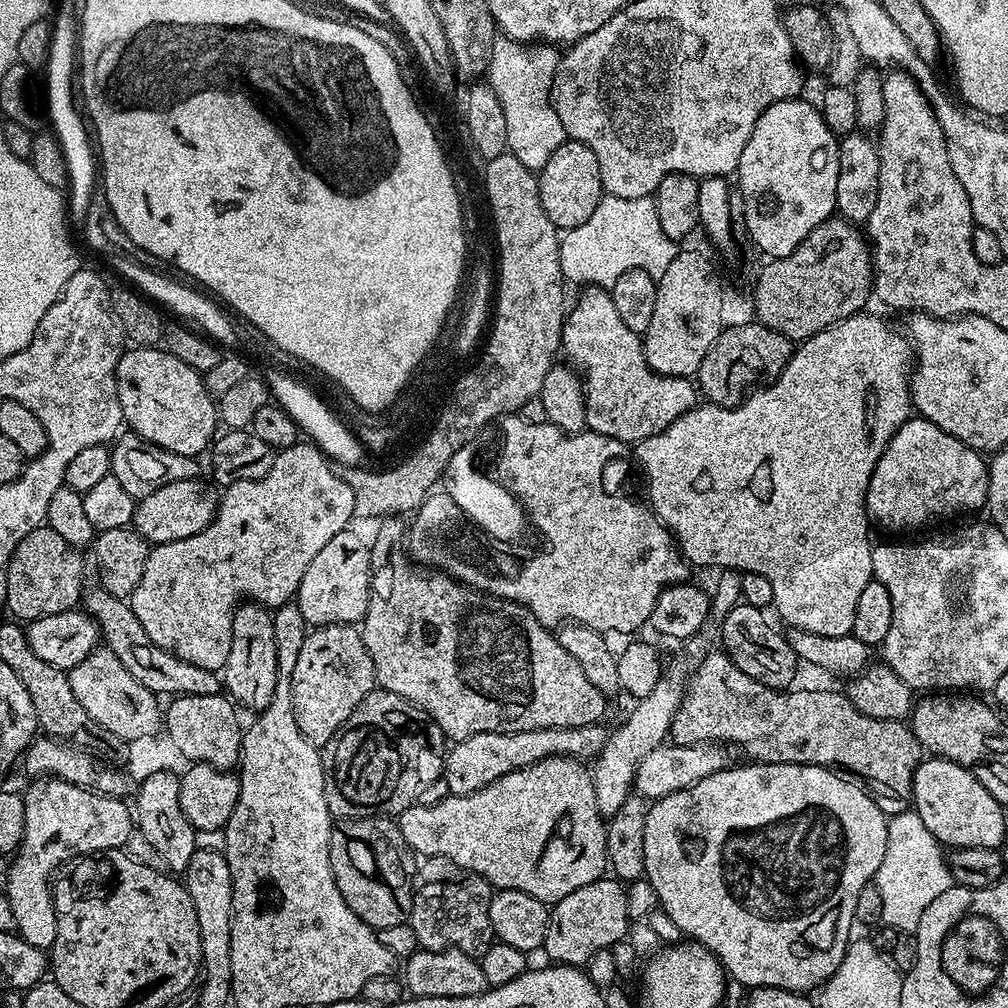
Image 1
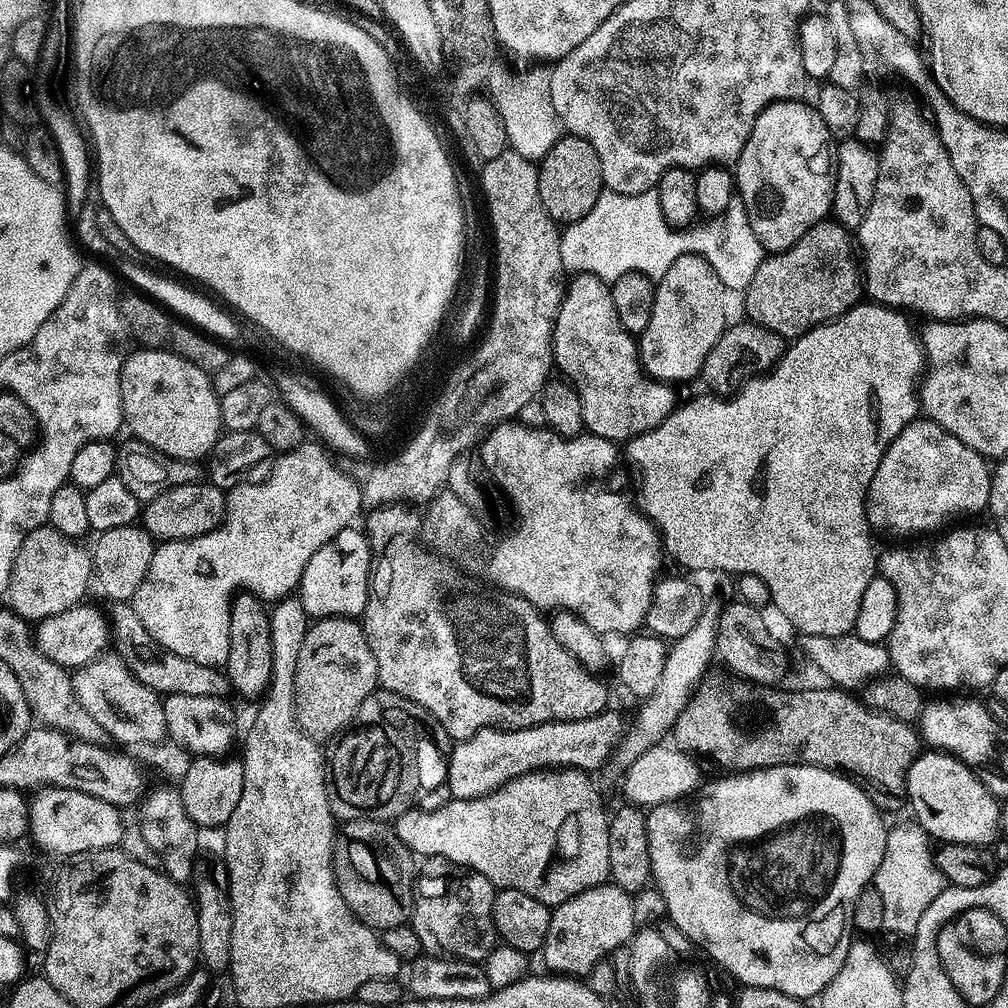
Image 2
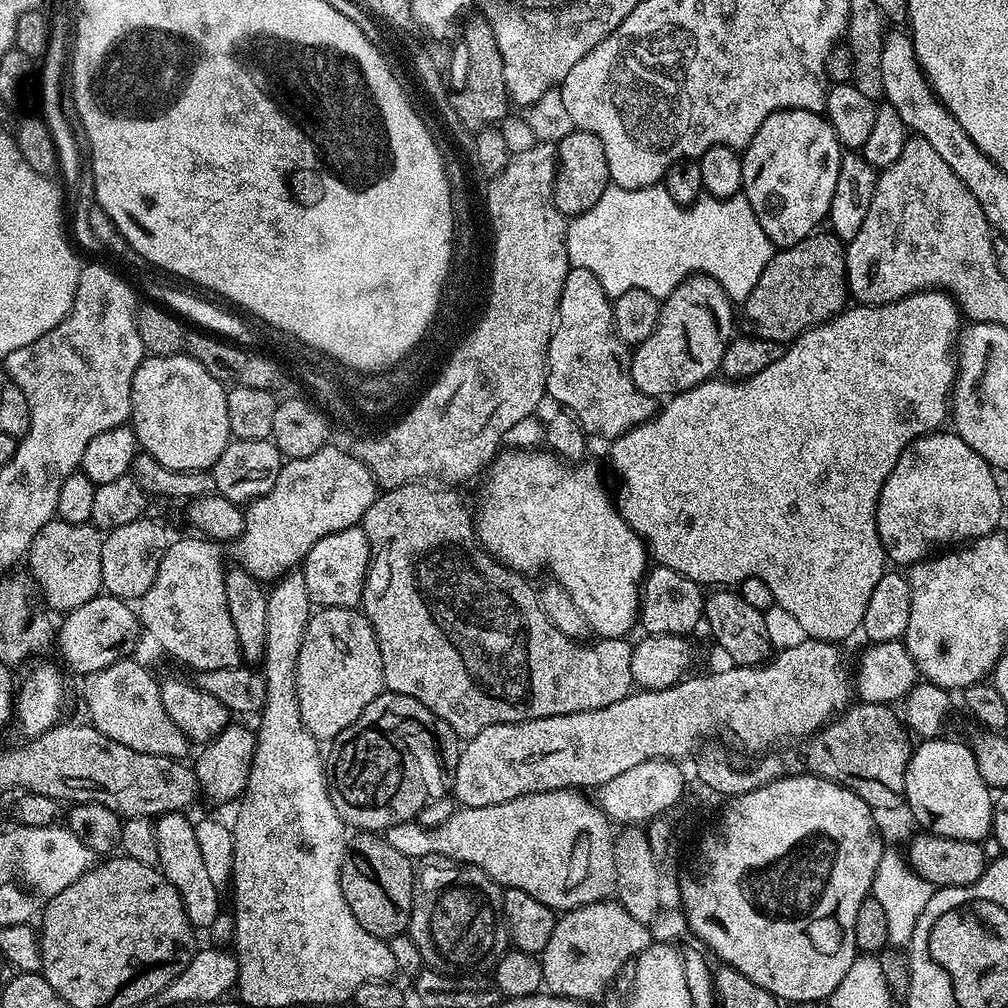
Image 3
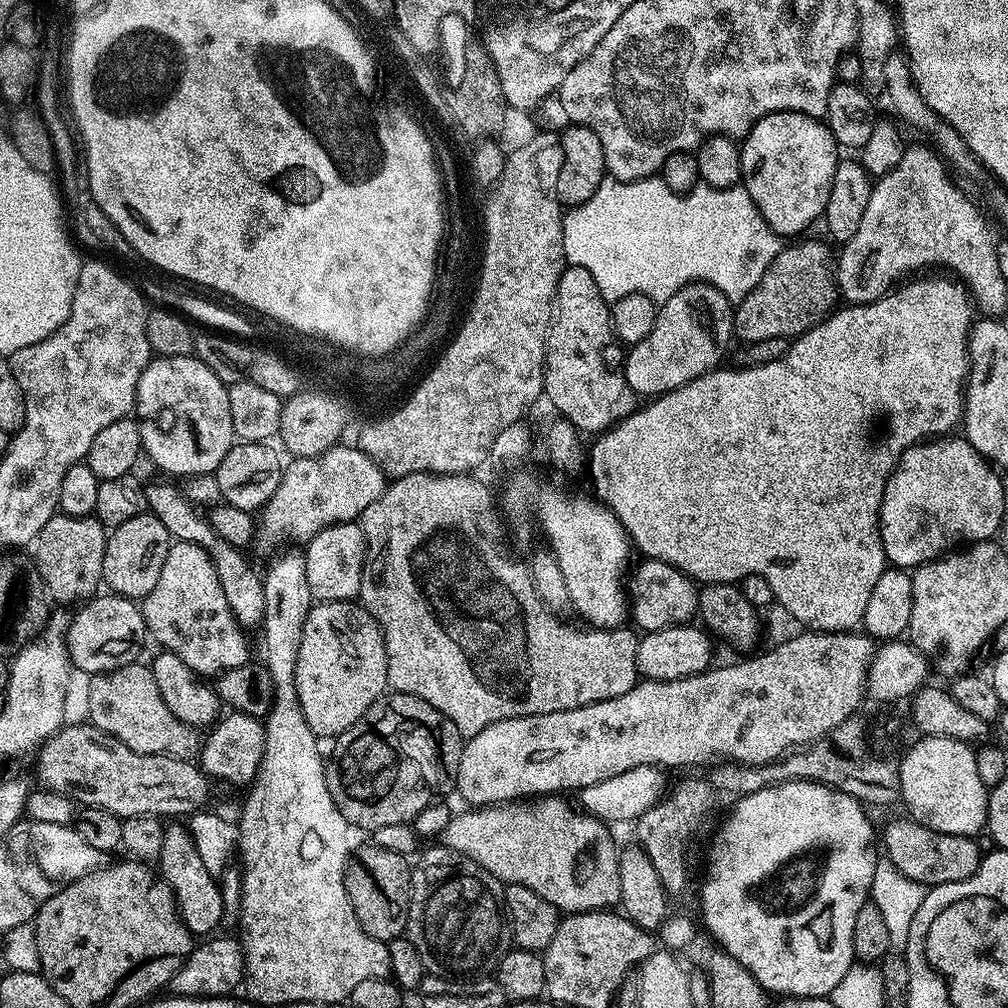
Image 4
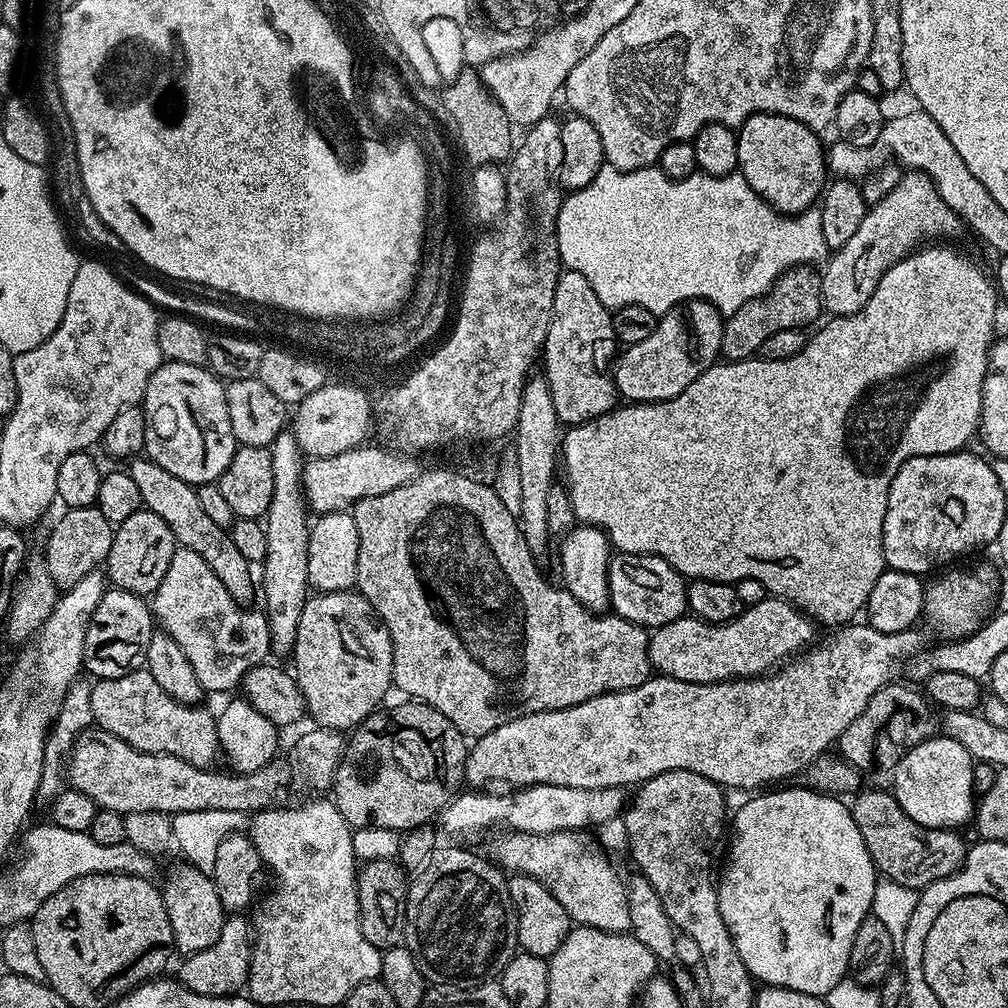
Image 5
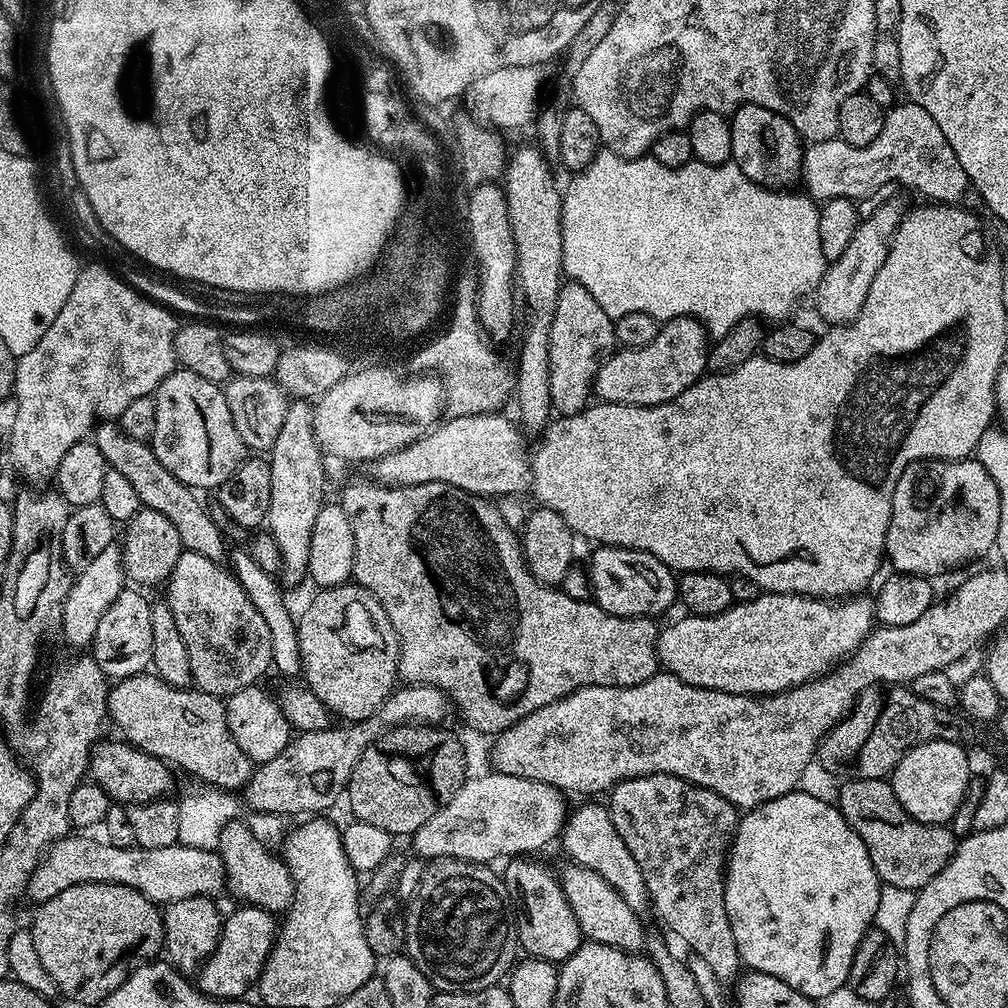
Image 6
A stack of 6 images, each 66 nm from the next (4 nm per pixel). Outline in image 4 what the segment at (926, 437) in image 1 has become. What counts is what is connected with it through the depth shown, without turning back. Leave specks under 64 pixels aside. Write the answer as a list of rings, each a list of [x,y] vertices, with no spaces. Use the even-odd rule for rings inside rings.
[[[933,438],[907,448],[886,482],[880,537],[889,565],[915,570],[961,545],[991,541],[1004,520],[1001,473],[974,450],[967,438],[948,439],[952,438]]]

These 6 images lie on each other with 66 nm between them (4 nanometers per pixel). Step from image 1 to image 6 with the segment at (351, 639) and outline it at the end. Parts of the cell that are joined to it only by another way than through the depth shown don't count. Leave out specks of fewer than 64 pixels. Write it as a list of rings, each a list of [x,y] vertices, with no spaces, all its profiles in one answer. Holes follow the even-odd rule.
[[[349,582],[339,584],[333,588],[320,588],[317,593],[317,596],[305,606],[304,613],[298,616],[303,683],[324,703],[333,717],[341,716],[339,719],[344,722],[355,722],[370,718],[380,709],[382,702],[386,702],[386,698],[391,696],[397,687],[400,671],[400,640],[396,637],[396,631],[390,622],[390,618],[386,615],[386,610],[382,610],[382,602],[378,602],[378,598],[374,598],[374,594],[370,594],[370,590],[366,590],[362,585]]]

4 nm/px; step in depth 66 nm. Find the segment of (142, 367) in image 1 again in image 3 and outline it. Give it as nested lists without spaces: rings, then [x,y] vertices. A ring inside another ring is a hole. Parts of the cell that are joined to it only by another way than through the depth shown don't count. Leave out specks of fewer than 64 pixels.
[[[181,354],[178,356],[154,356],[145,355],[144,361],[138,366],[138,370],[134,374],[134,382],[132,383],[132,415],[130,417],[130,427],[136,431],[136,443],[145,452],[149,452],[162,466],[166,466],[175,472],[203,472],[211,469],[214,462],[218,462],[218,458],[222,454],[222,450],[226,450],[228,441],[233,439],[230,430],[230,414],[226,410],[226,402],[228,401],[228,393],[225,385],[213,378],[210,374],[206,374],[206,370],[202,370],[199,362],[190,355]]]

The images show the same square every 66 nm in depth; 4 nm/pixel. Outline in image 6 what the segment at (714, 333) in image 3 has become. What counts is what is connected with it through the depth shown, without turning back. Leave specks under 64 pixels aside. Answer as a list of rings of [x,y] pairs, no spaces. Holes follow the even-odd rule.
[[[679,316],[663,321],[658,330],[658,338],[654,338],[650,346],[613,351],[601,363],[596,369],[595,395],[610,404],[638,406],[650,406],[672,400],[705,375],[709,347],[708,330],[694,317]]]

